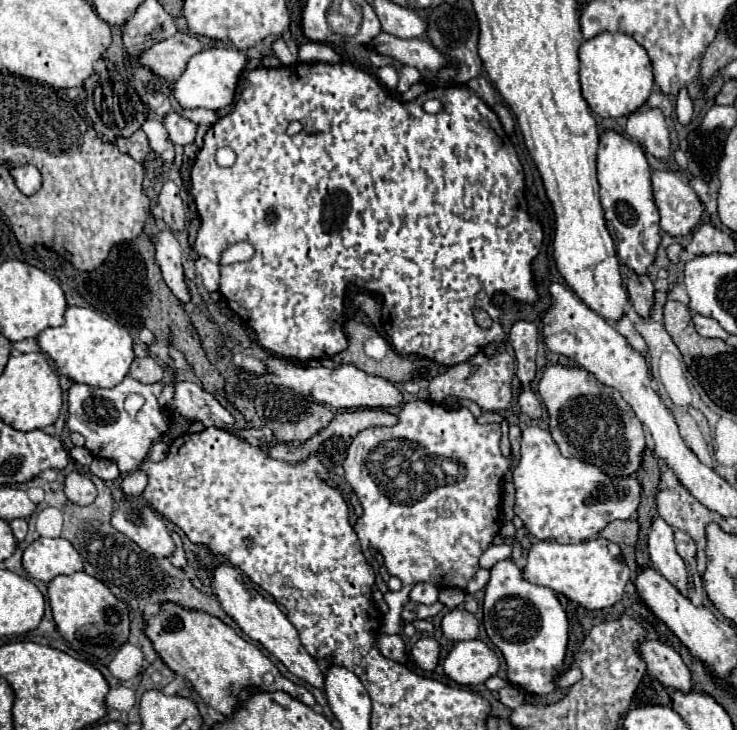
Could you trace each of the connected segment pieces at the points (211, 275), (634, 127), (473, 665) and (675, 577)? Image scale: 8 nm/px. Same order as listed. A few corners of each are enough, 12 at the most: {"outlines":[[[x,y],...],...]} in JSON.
{"outlines":[[[207,257],[195,261],[207,291],[219,289],[219,265]],[[661,109],[631,113],[627,135],[653,157],[671,153],[669,127]],[[457,641],[443,661],[459,685],[485,683],[499,659],[483,641]],[[651,525],[653,567],[687,597],[689,573],[675,551],[673,529]]]}

